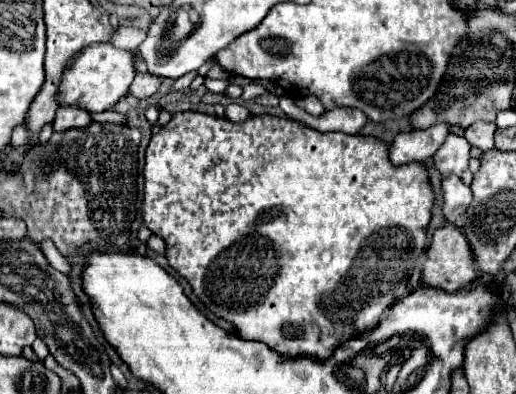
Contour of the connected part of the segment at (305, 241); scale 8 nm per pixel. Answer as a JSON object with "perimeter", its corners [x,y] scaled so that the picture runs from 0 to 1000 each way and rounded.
{"perimeter":[[[357,282],[357,287],[341,287],[333,297],[333,307],[326,317],[318,317],[310,327],[310,338],[295,343],[291,353],[291,368],[283,378],[283,419],[279,419],[279,520],[275,520],[275,536],[279,536],[279,566],[283,576],[298,591],[298,596],[310,596],[318,612],[322,612],[322,657],[329,668],[333,683],[341,683],[376,734],[380,754],[407,784],[415,789],[426,810],[438,810],[442,820],[450,820],[465,855],[473,860],[488,860],[488,865],[508,865],[516,871],[523,886],[531,886],[535,896],[547,896],[554,906],[612,906],[612,911],[636,911],[647,886],[659,876],[659,871],[671,871],[678,865],[682,855],[690,850],[702,850],[717,835],[725,835],[744,789],[752,779],[764,774],[764,764],[771,764],[775,754],[791,749],[791,713],[795,713],[795,698],[802,688],[802,657],[810,647],[818,647],[826,637],[826,576],[833,571],[833,556],[837,556],[837,525],[841,525],[841,485],[837,485],[837,470],[833,470],[833,454],[829,454],[829,429],[818,419],[818,414],[798,414],[798,419],[779,419],[779,424],[767,424],[760,419],[756,398],[752,398],[752,363],[729,353],[729,348],[713,348],[713,343],[671,343],[671,338],[620,338],[597,317],[585,317],[578,307],[566,307],[566,302],[543,302],[543,297],[523,297],[523,292],[496,292],[496,297],[484,297],[469,312],[450,312],[442,302],[426,302],[426,297],[415,297],[415,292],[399,292],[399,287],[380,287],[380,282]]]}

